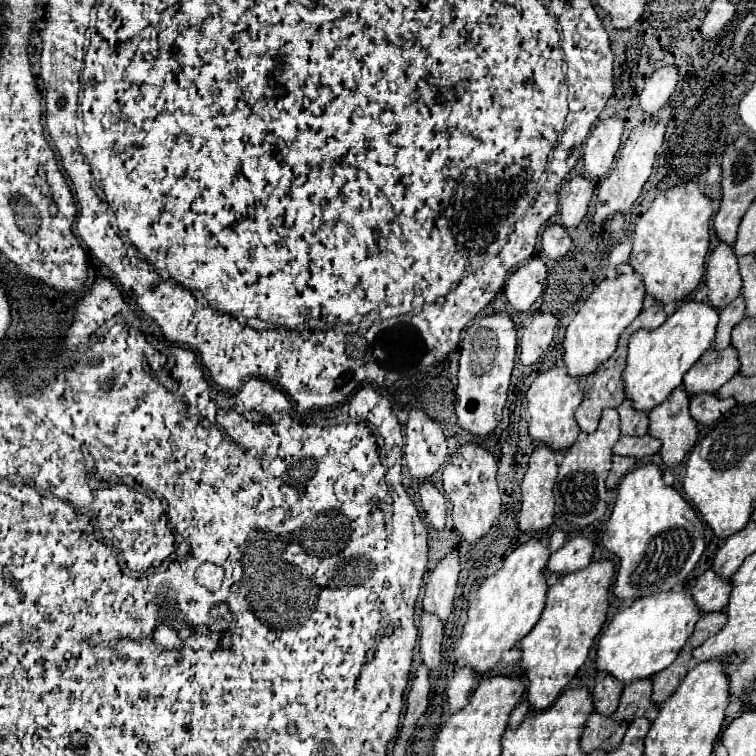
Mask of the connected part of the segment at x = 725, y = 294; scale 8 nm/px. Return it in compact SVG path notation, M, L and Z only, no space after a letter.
M719 243L719 247L709 255L707 263L709 301L717 309L723 309L741 293L741 285L743 281L733 247L727 243Z

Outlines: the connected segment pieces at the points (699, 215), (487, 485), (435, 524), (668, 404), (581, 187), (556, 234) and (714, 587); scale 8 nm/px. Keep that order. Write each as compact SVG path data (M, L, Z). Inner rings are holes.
M689 181L659 193L649 211L637 221L629 263L637 273L643 275L647 293L655 295L657 301L669 303L683 299L699 285L709 251L711 217L711 197L707 197L697 183Z
M463 445L457 449L457 453L451 457L447 467L443 469L443 489L451 501L451 517L453 527L461 535L461 539L469 545L475 545L481 537L485 537L495 517L501 513L501 493L497 489L497 461L495 457L479 447L479 445Z
M425 481L423 485L419 485L419 495L421 495L421 505L425 511L427 523L435 531L443 531L445 529L445 515L447 515L445 497L435 489L435 485L431 481Z
M685 387L675 389L667 401L649 411L649 433L661 439L661 457L669 467L679 465L691 447L697 443L699 425L691 419L689 401Z
M571 175L563 181L559 189L559 213L561 213L561 225L565 229L573 229L583 221L591 197L593 197L593 185L589 179Z
M549 225L543 231L541 245L543 245L543 255L547 259L557 261L557 259L567 255L567 251L571 247L571 237L567 235L567 231L561 225Z
M707 569L691 589L701 611L719 611L727 605L729 595L733 591L733 581L721 577L713 569Z

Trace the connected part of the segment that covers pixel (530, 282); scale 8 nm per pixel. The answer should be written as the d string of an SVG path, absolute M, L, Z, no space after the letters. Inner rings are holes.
M533 257L529 259L529 263L521 265L509 277L505 287L505 295L511 309L517 313L527 313L531 305L539 299L545 277L547 277L547 269L539 257Z

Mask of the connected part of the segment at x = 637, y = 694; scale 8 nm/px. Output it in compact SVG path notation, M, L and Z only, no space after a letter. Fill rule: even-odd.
M643 679L643 681L633 681L631 685L625 687L619 709L613 713L613 719L619 721L633 721L633 717L645 715L647 719L655 721L659 715L659 705L651 701L653 697L653 681Z

